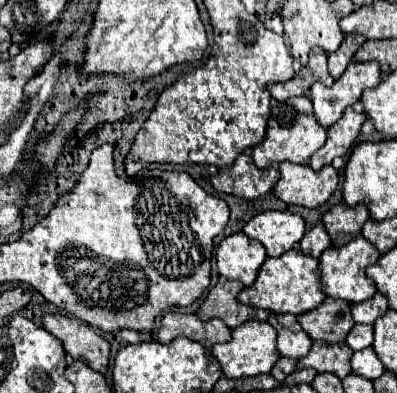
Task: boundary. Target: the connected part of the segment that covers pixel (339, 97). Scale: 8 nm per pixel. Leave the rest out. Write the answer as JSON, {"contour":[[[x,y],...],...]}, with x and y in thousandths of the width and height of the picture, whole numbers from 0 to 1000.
{"contour":[[[882,158],[872,183],[831,224],[806,209],[786,214],[781,254],[791,265],[796,310],[811,326],[831,326],[877,270],[907,254],[922,224],[942,224],[957,204],[947,158]]]}

